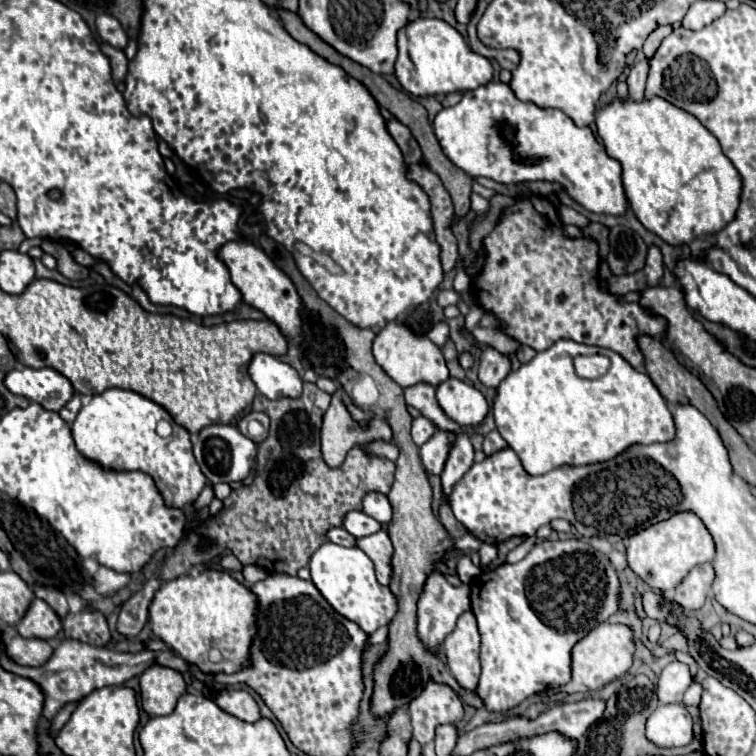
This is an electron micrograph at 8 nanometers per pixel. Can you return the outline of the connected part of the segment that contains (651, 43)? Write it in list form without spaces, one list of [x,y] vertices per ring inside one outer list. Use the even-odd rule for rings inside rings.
[[[662,25],[662,27],[658,27],[658,29],[654,29],[650,35],[648,35],[648,39],[646,39],[646,43],[644,43],[644,55],[650,59],[654,53],[656,53],[656,49],[658,49],[658,45],[660,45],[660,41],[668,35],[672,31],[672,27],[670,25]]]

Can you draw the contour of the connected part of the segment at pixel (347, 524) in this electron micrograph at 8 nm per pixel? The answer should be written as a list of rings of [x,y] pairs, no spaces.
[[[350,511],[344,515],[344,529],[354,537],[364,537],[380,531],[380,523],[362,511]]]

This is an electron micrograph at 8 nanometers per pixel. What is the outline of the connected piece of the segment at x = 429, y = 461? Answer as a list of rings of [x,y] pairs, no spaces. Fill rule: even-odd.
[[[440,429],[420,447],[420,457],[428,473],[442,473],[444,461],[448,459],[448,449],[452,449],[452,433],[440,433]]]

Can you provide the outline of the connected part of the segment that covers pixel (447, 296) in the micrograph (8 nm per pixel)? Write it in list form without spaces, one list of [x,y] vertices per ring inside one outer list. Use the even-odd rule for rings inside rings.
[[[454,289],[452,291],[438,291],[438,297],[436,297],[436,301],[438,301],[438,305],[440,307],[448,307],[448,305],[456,305],[456,301],[460,299],[460,293],[456,293]]]

